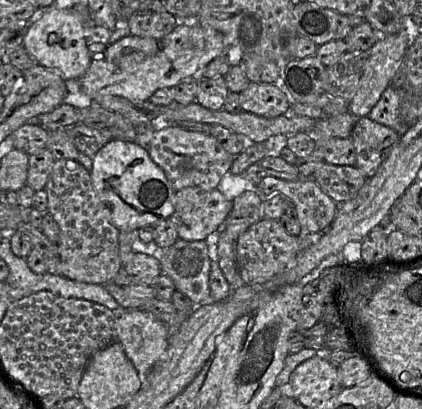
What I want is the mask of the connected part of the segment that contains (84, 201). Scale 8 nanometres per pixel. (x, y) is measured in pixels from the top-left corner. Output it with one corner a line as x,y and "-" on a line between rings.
56,160
45,191
48,198
47,211
60,229
57,243
59,274
86,283
105,285
111,282
121,269
120,231
112,222
108,208
98,198
90,172
77,160

